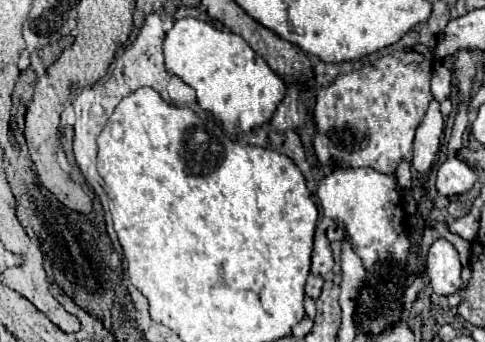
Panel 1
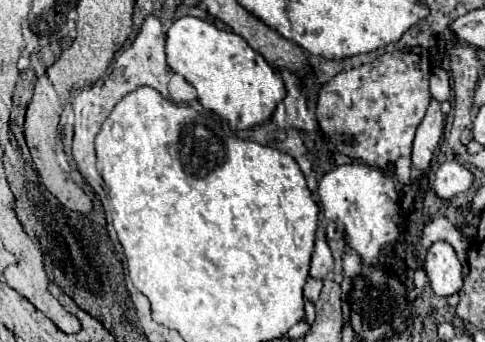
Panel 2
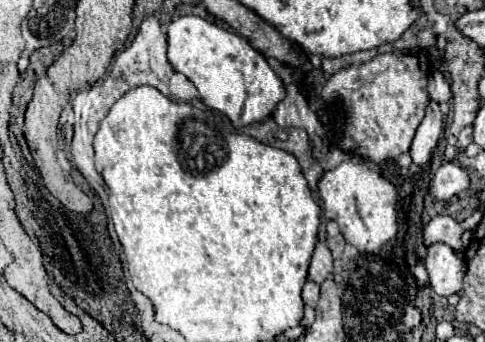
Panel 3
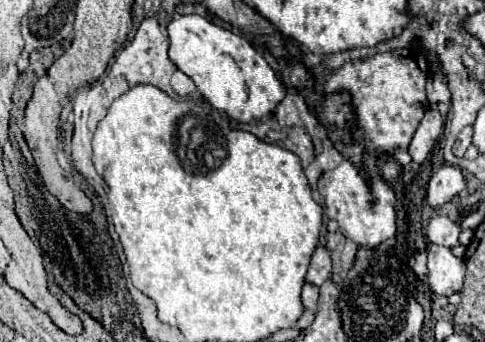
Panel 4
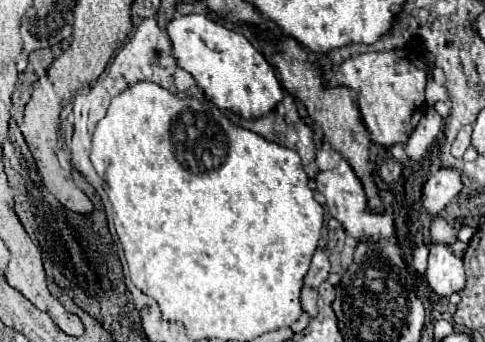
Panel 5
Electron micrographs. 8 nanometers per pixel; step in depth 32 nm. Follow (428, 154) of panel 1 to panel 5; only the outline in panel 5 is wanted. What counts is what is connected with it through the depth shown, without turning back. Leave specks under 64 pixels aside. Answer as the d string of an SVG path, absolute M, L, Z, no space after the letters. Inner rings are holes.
M434 106L426 108L426 112L424 112L420 124L418 124L418 128L412 132L412 136L410 136L408 144L406 144L406 154L408 154L414 162L420 162L420 160L426 156L430 144L432 144L432 142L436 140L436 136L440 134L442 124L444 124L444 120L442 120L442 116L436 112L436 108L434 108Z

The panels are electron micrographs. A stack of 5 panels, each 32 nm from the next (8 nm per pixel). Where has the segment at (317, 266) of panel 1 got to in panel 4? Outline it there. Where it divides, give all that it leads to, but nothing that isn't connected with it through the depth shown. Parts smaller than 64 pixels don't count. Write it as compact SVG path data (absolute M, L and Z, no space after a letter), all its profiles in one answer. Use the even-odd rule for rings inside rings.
M318 244L316 252L312 254L312 262L310 262L310 268L306 274L306 282L320 286L324 280L330 278L330 272L332 272L332 258L328 254L328 248L324 244Z

